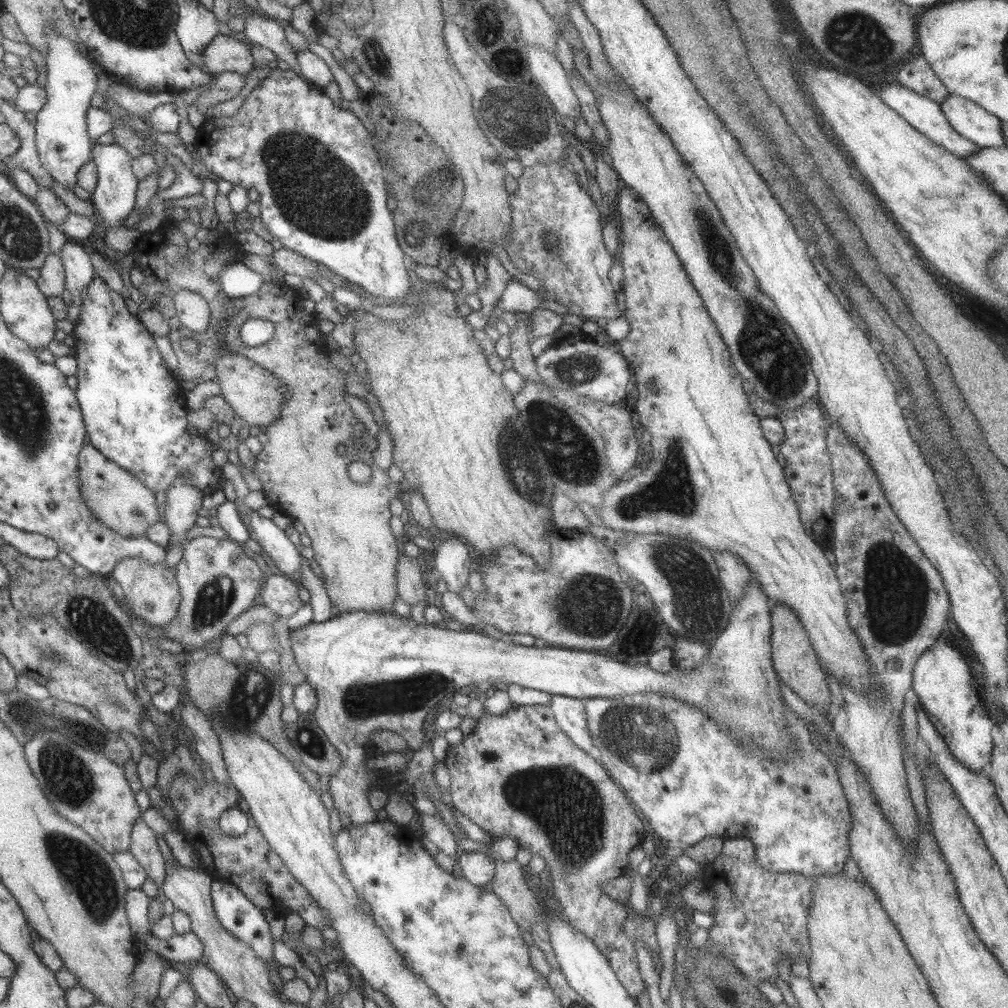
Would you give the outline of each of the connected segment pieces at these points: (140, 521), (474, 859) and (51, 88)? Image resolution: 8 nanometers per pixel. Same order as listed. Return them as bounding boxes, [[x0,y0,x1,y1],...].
[[78,444,162,539],[456,851,496,887],[35,27,97,190]]

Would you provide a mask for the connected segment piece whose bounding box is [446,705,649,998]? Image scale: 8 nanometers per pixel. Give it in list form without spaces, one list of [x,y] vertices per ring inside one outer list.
[[[518,705],[499,715],[485,711],[478,721],[462,744],[447,750],[446,764],[451,778],[449,803],[488,832],[493,841],[517,838],[520,847],[529,848],[532,855],[544,858],[550,870],[553,896],[562,906],[567,922],[594,942],[599,952],[608,958],[626,992],[638,998],[646,991],[646,985],[639,972],[634,943],[622,930],[631,911],[628,908],[615,910],[615,900],[601,886],[626,874],[629,854],[649,832],[646,822],[634,811],[636,808],[633,809],[629,796],[604,765],[570,741],[557,725],[550,705]]]

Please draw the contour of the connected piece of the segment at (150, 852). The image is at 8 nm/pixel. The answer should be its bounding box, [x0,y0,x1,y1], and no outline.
[129,814,166,888]

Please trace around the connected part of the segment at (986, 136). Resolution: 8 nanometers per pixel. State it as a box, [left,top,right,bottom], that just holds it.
[940,95,1005,147]

